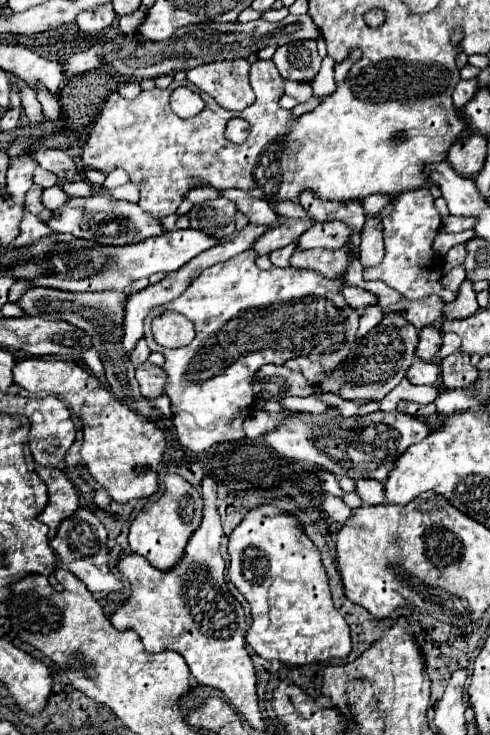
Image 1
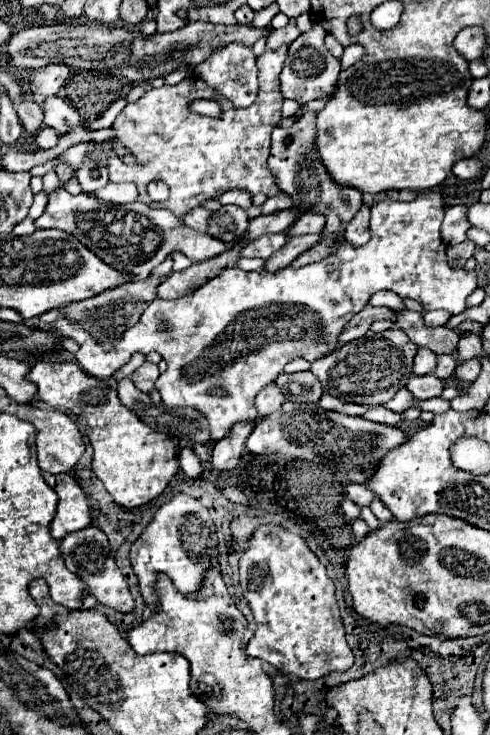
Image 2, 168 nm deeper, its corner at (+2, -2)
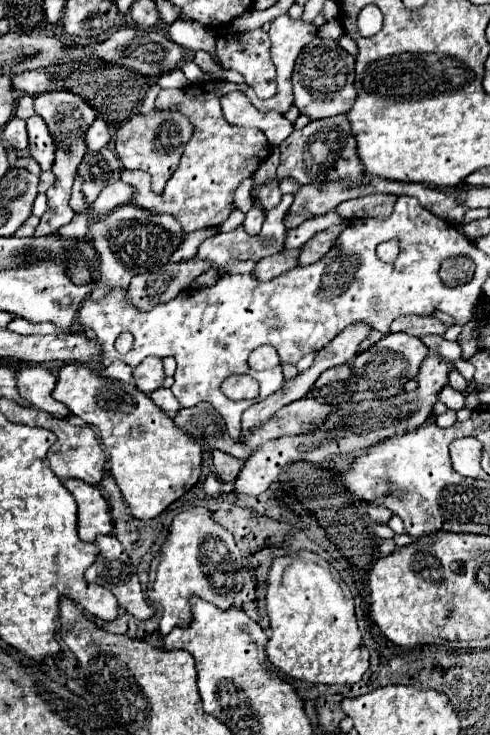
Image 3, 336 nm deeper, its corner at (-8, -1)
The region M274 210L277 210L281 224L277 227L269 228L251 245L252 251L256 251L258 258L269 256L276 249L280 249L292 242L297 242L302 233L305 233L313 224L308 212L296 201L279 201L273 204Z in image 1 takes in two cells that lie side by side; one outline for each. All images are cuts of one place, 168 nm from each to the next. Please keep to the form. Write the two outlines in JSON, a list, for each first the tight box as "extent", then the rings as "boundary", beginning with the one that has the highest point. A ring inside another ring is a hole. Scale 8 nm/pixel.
[{"extent":[273,200,308,220],"boundary":[[[299,200],[296,201],[279,201],[273,204],[274,210],[277,210],[280,218],[288,218],[290,220],[301,220],[308,218],[308,212],[300,205]]]},{"extent":[251,218,313,258],"boundary":[[[283,218],[277,227],[269,228],[251,245],[252,251],[256,251],[258,258],[269,256],[276,249],[280,249],[292,242],[297,242],[302,233],[305,233],[313,224],[313,219],[290,220]]]}]

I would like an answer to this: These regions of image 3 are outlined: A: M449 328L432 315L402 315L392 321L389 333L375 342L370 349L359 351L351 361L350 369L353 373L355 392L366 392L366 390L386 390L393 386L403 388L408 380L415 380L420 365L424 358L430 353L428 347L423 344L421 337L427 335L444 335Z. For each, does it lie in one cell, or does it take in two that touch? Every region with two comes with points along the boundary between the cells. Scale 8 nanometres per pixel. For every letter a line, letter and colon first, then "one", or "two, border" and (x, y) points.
A: two, border (389, 332), (404, 331), (420, 337)

